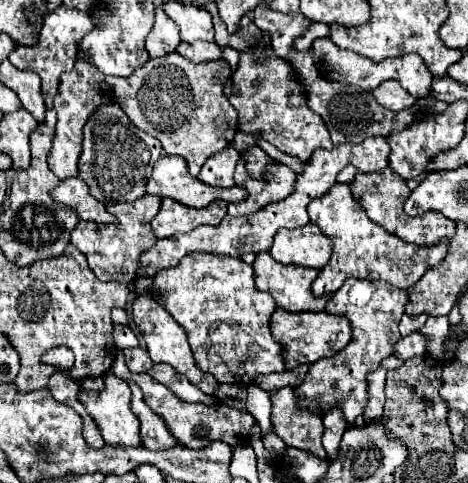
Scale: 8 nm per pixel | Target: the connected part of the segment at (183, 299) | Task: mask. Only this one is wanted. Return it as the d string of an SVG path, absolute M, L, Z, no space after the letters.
M190 253L176 267L162 269L154 277L152 297L184 327L196 365L214 375L218 383L242 383L252 385L256 375L284 371L280 345L270 335L270 315L276 309L270 293L262 293L254 287L254 271L240 257L220 257L212 253Z

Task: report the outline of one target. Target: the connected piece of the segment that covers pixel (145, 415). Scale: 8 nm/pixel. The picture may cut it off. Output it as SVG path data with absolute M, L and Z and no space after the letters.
M128 381L128 387L132 389L130 409L140 421L140 441L142 441L142 445L148 447L148 449L154 449L154 451L174 447L178 441L170 435L164 421L156 413L152 413L152 409L144 403L142 389L132 381Z

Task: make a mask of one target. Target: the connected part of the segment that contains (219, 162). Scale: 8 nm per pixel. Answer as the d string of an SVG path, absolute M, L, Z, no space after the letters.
M230 145L228 149L222 149L220 153L212 155L204 163L204 167L198 173L198 179L206 185L220 187L220 189L232 187L234 185L234 167L238 159L240 159L240 153Z

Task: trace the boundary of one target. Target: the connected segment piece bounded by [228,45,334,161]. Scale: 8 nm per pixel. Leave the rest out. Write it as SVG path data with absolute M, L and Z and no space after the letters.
M272 47L260 51L260 61L254 61L256 49L240 55L238 69L232 77L230 105L238 111L238 127L244 133L264 133L264 139L282 153L308 161L314 149L332 149L334 143L324 121L306 105L306 93L296 79L296 73L288 61L276 57Z

